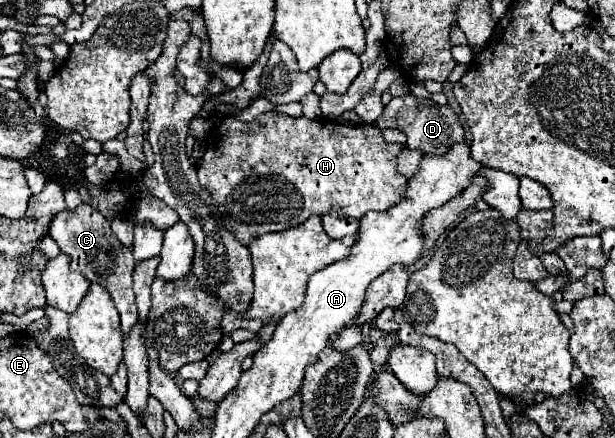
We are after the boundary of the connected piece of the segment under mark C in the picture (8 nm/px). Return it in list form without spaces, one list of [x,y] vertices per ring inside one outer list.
[[[81,204],[75,212],[65,210],[63,214],[55,216],[55,220],[51,222],[51,230],[49,236],[59,244],[59,248],[71,256],[71,268],[81,272],[87,280],[103,284],[107,288],[107,292],[111,294],[115,308],[121,314],[121,332],[123,336],[127,336],[131,332],[131,328],[135,326],[135,322],[139,320],[137,316],[137,306],[135,306],[135,296],[133,296],[133,288],[131,288],[131,274],[135,268],[135,258],[131,254],[131,250],[119,244],[119,240],[113,236],[111,228],[109,228],[109,220],[102,216],[89,204]]]

